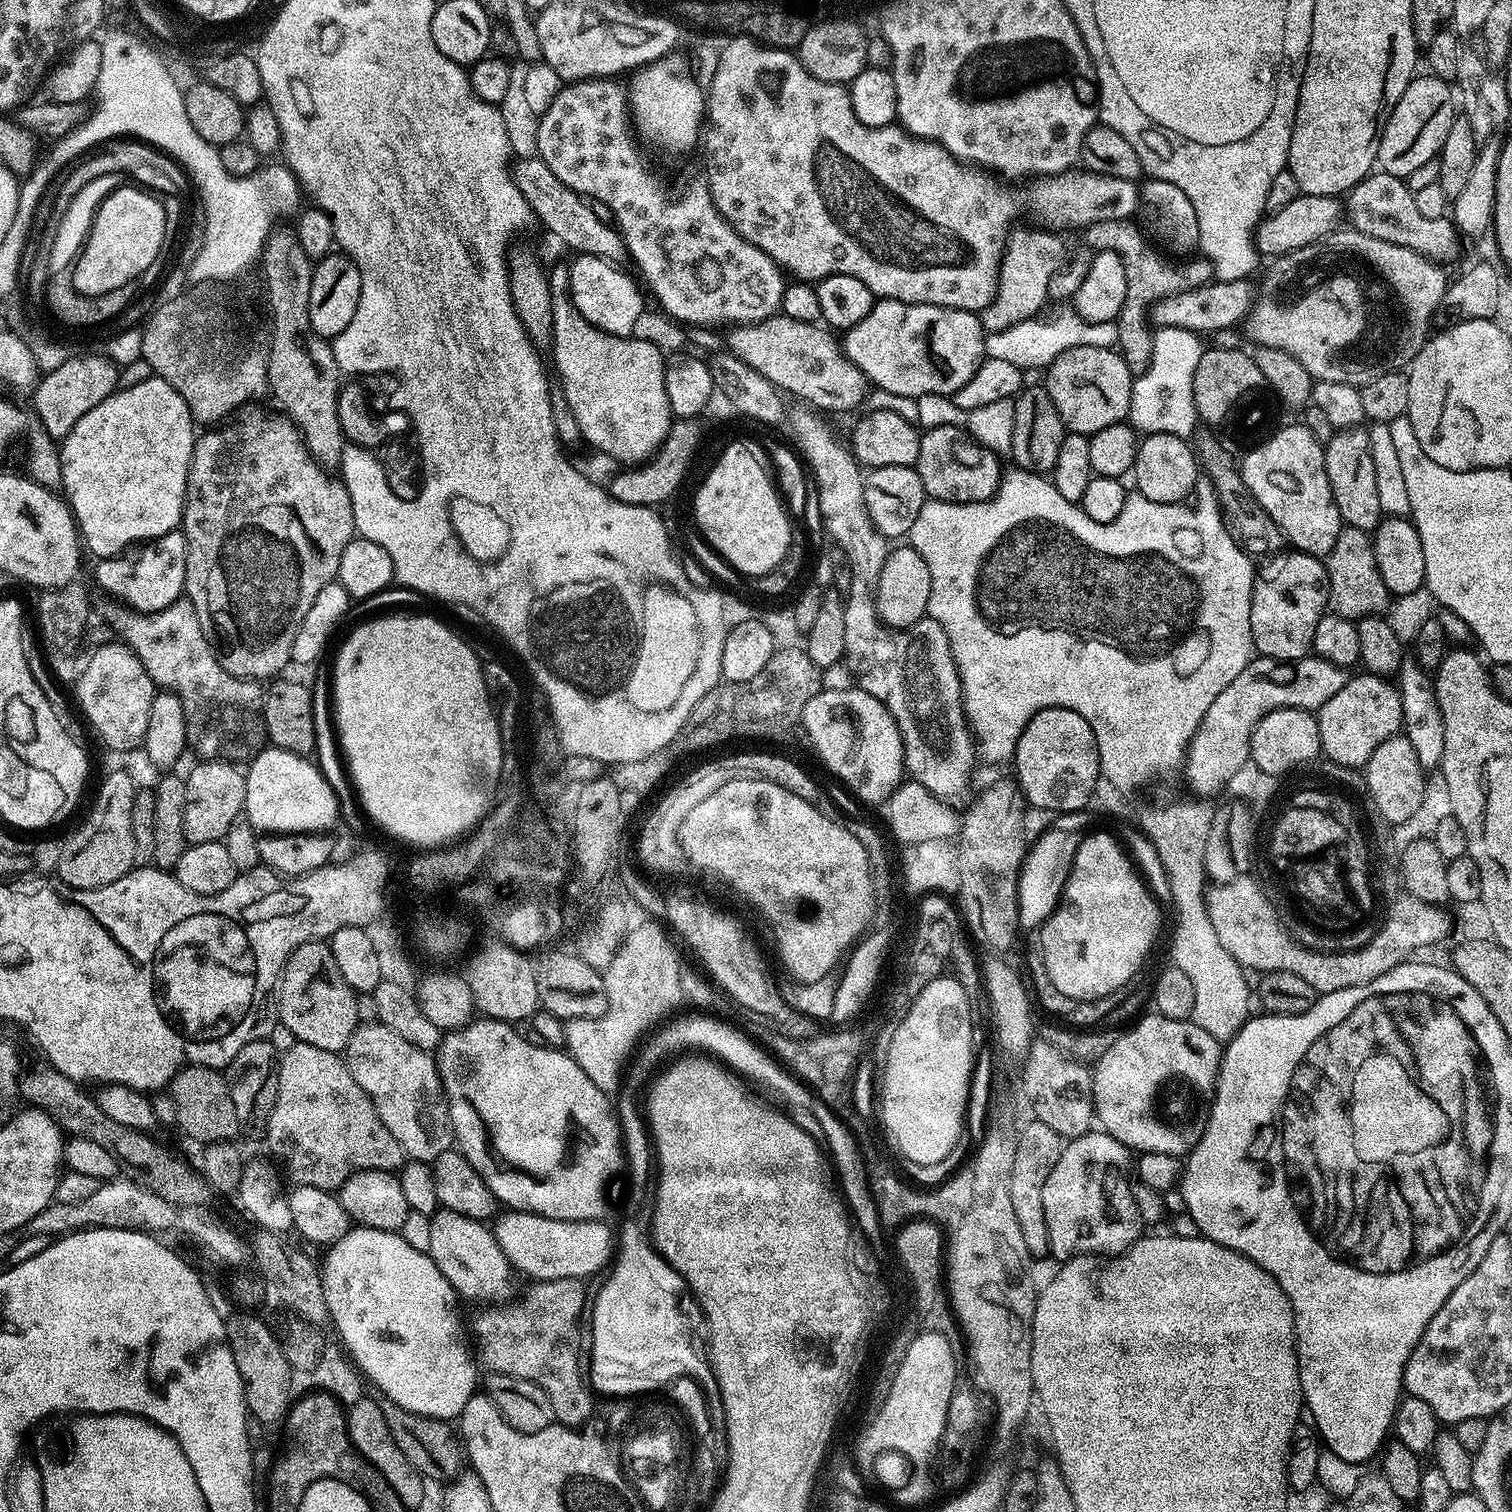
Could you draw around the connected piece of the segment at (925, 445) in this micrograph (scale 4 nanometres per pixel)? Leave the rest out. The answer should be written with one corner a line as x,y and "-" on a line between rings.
947,424
923,429
914,465
922,478
925,497
941,504
977,504
995,496
1002,479
1001,457
979,444
961,425

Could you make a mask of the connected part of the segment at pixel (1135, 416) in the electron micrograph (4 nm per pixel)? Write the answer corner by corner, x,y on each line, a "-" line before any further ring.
1159,327
1153,333
1152,356
1148,367
1133,379
1129,421
1143,433
1160,432
1189,439
1196,431
1199,416
1194,406
1193,380
1204,349
1201,337
1180,327

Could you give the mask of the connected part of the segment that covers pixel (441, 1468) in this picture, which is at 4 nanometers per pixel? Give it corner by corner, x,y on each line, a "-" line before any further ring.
381,1395
379,1401
382,1414
386,1417
386,1426
390,1426
390,1434
394,1437
398,1450
406,1454
410,1466
417,1468
421,1476
429,1481
452,1482
461,1475
459,1472
466,1468
466,1448
457,1429
449,1421
411,1413
385,1395

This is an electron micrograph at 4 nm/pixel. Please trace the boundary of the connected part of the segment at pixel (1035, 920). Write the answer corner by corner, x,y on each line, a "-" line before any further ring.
1053,826
1035,842
1033,847
1032,845
1029,847
1025,853
1019,876
1019,922
1021,929
1037,929
1054,913
1081,839
1081,835
1077,832

